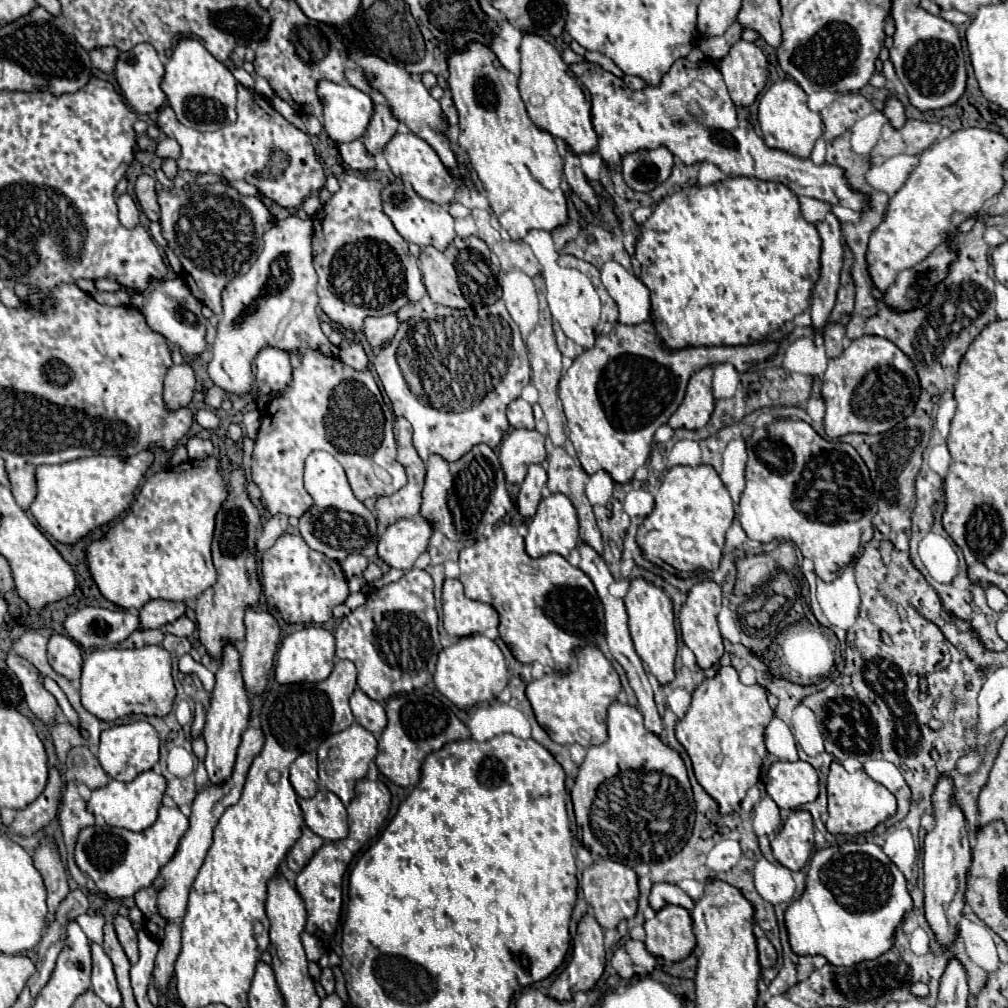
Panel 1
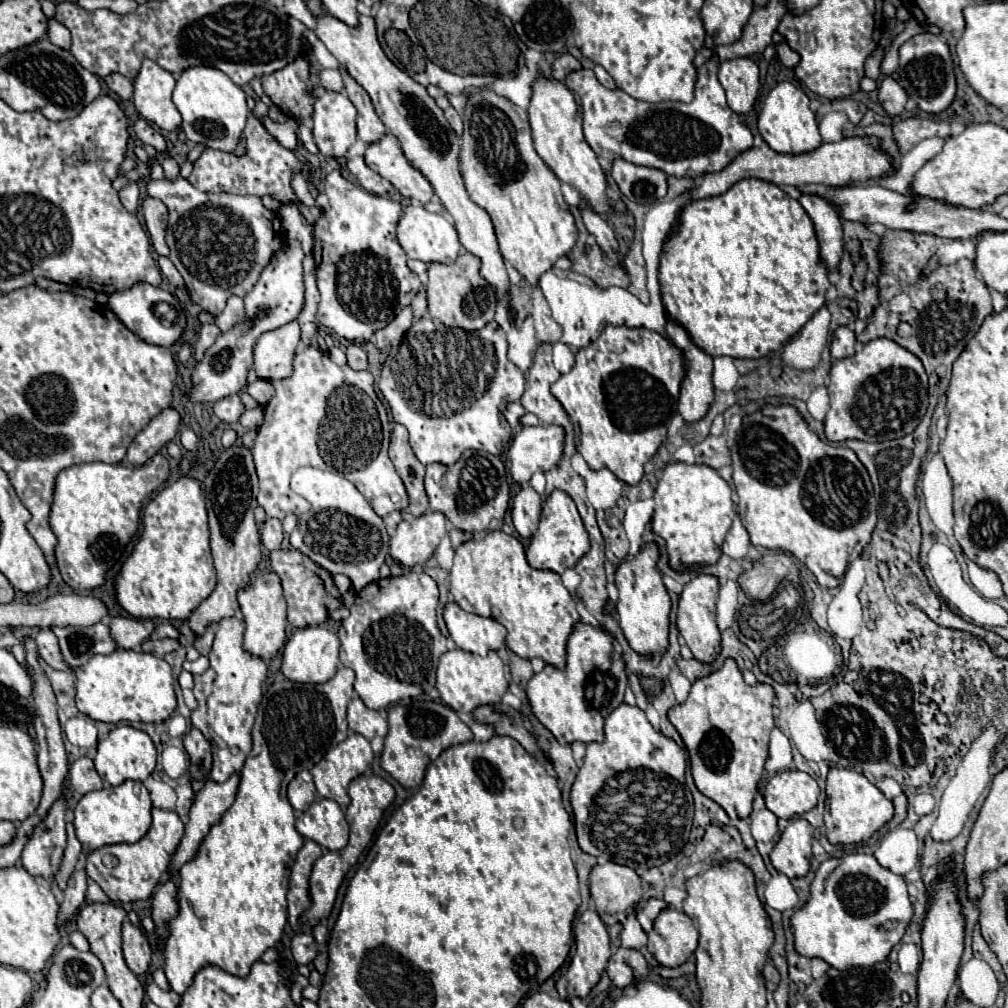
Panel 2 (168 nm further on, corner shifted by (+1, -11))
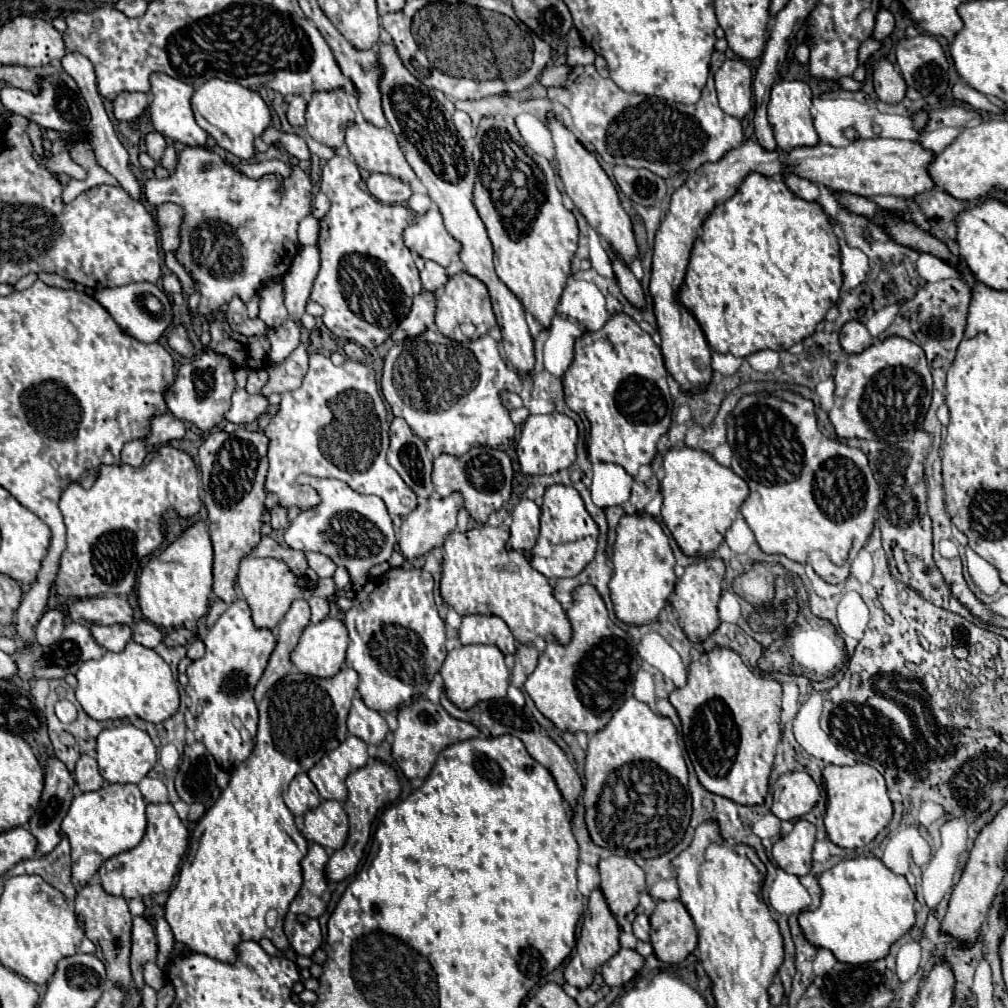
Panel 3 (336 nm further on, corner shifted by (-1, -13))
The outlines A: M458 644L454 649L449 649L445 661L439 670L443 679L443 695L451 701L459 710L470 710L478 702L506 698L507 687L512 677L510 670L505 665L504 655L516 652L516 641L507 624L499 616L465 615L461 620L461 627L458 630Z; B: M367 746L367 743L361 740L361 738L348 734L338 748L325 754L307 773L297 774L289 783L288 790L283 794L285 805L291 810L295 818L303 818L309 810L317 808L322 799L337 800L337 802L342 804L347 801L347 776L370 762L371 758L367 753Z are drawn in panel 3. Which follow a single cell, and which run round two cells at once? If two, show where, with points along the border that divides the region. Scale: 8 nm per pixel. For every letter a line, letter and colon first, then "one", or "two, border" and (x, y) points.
A: two, border (458, 644), (492, 644), (503, 655)
B: two, border (306, 773), (315, 786), (322, 798)

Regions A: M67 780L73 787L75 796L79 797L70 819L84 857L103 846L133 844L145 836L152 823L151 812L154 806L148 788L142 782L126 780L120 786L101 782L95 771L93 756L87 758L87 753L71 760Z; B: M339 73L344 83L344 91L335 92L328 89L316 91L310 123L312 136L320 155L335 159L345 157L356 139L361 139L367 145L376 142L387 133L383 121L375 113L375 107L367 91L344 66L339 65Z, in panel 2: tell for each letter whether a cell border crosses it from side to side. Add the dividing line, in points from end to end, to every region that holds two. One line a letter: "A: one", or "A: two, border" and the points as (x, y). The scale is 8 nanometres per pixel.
A: two, border (104, 783), (101, 788), (77, 796)
B: two, border (344, 90), (345, 95), (355, 109), (355, 127), (358, 137)

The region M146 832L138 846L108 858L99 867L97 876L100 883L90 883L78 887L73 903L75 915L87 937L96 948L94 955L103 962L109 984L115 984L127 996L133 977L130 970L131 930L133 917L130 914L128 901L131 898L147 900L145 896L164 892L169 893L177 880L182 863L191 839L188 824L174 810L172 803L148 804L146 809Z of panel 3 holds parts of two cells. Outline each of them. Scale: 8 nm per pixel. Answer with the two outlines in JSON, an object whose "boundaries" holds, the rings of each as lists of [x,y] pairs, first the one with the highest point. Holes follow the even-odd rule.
{"boundaries":[[[[172,803],[148,804],[146,815],[146,832],[141,843],[131,850],[108,858],[99,867],[97,873],[100,885],[105,892],[128,901],[131,898],[147,900],[145,896],[151,896],[157,892],[164,892],[163,895],[169,893],[175,885],[180,864],[186,857],[190,844],[191,830],[189,828],[187,832],[188,824],[181,821]]],[[[90,883],[77,888],[73,903],[75,915],[87,937],[96,948],[94,955],[103,962],[109,984],[115,984],[127,996],[133,977],[130,970],[131,930],[133,917],[130,914],[128,900],[119,896],[112,896],[103,890],[100,883]]]]}

